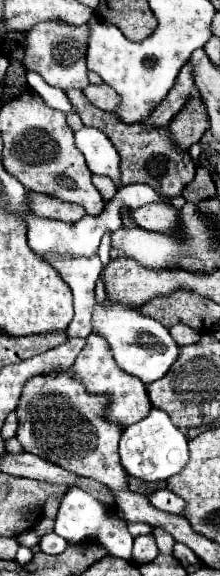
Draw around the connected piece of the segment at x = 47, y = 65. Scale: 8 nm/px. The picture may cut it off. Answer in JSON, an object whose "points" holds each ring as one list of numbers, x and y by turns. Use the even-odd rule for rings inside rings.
{"points":[[40,22,32,26,26,38,26,70,38,72,50,86,70,90,88,86,88,70,86,70,86,46,88,46,88,26,66,26,62,22]]}

